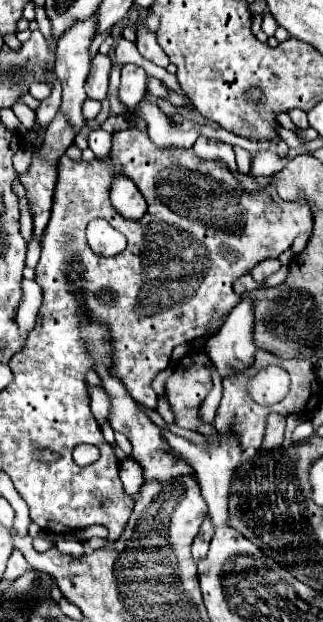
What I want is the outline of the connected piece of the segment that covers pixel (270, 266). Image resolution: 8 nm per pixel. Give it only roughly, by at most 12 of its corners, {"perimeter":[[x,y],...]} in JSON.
{"perimeter":[[277,258],[261,260],[251,276],[261,282],[281,268]]}

